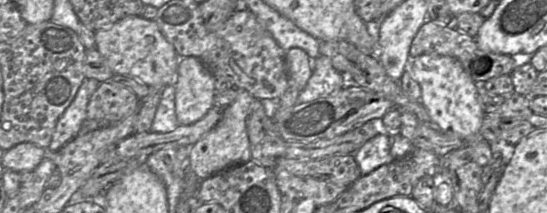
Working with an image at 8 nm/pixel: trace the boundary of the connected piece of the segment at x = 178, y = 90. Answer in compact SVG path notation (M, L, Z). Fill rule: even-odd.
M182 57L175 80L175 111L180 125L202 119L215 105L215 78L198 58Z

